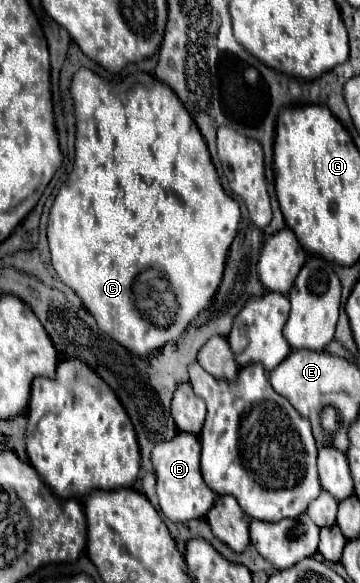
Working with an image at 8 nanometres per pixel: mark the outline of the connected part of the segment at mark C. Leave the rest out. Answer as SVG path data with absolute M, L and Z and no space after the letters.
M82 68L74 74L70 84L70 94L74 100L74 112L76 112L76 158L74 168L64 186L60 188L52 208L50 208L50 220L48 220L48 244L52 254L52 266L60 280L70 286L82 300L82 304L92 312L100 328L112 336L118 344L132 350L134 354L146 358L152 350L162 348L166 342L176 340L184 328L212 302L218 284L222 280L224 272L224 260L228 254L228 248L236 236L238 224L240 224L240 206L234 198L224 194L224 188L218 180L216 168L210 160L206 142L196 128L194 120L186 112L184 104L176 100L176 94L172 88L156 80L154 76L136 72L121 84L112 84L104 80L102 76L94 74L88 68Z

